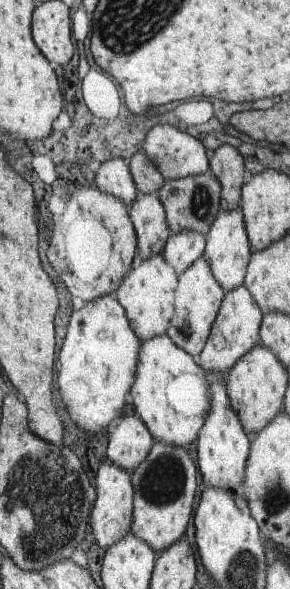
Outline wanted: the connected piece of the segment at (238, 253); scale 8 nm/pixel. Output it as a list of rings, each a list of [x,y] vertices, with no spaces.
[[[241,209],[227,212],[220,211],[220,215],[214,220],[212,228],[205,235],[204,257],[208,259],[208,263],[211,265],[213,276],[226,292],[243,285],[252,259],[252,249]]]

